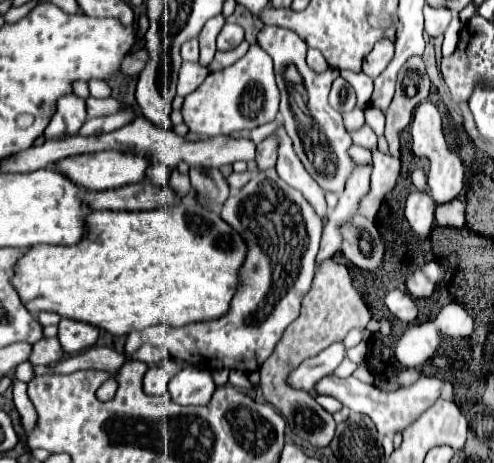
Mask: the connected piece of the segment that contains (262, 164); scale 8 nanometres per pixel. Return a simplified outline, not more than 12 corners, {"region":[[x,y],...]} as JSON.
{"region":[[271,135],[257,145],[257,171],[275,167],[277,141]]}

